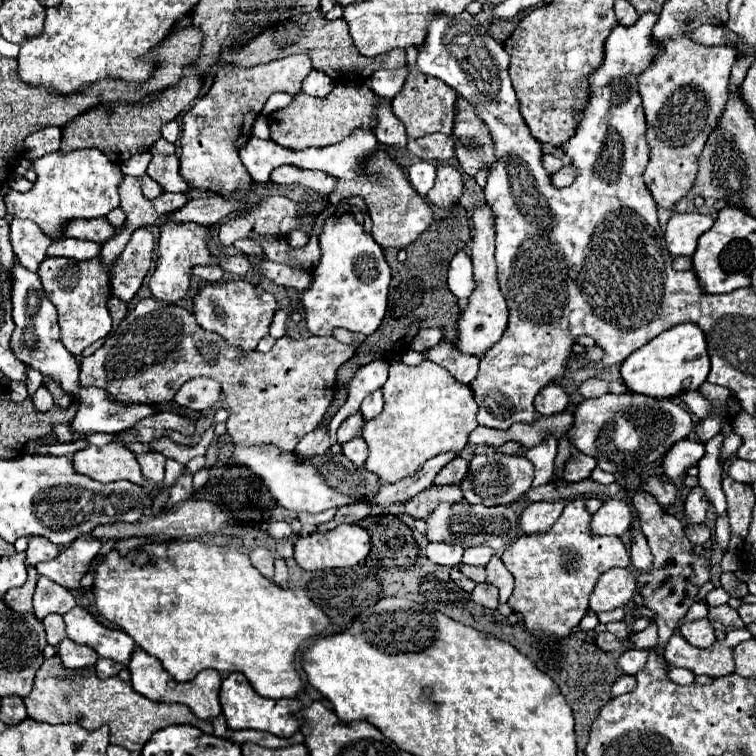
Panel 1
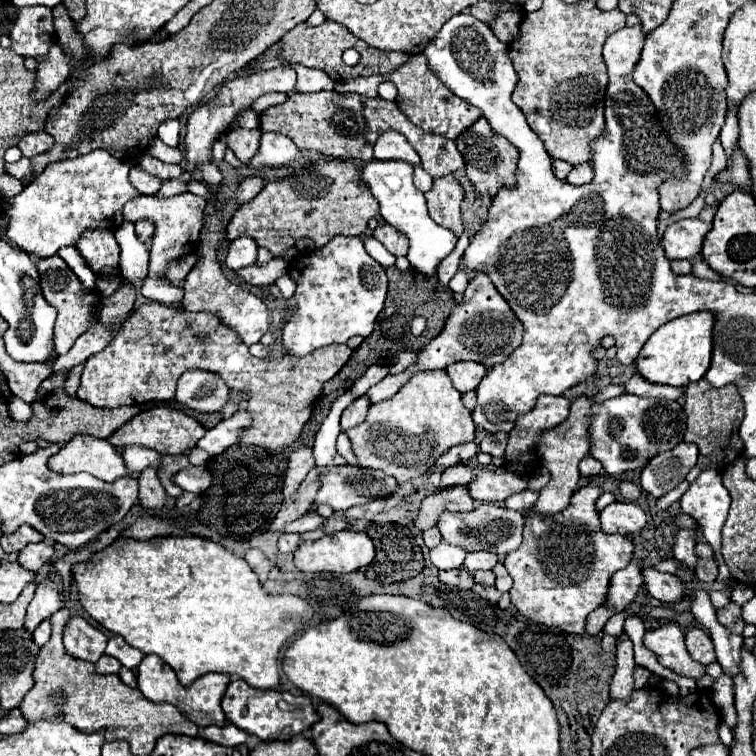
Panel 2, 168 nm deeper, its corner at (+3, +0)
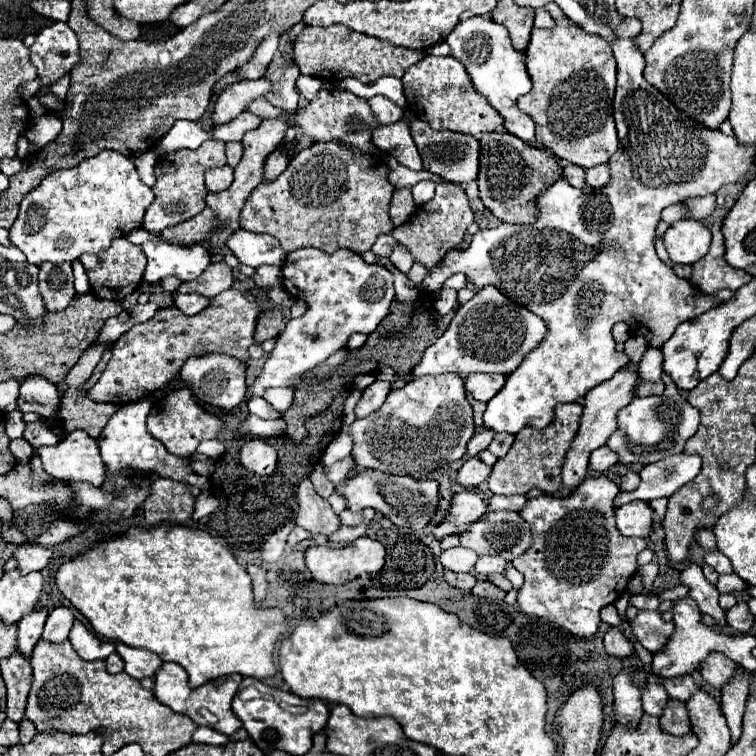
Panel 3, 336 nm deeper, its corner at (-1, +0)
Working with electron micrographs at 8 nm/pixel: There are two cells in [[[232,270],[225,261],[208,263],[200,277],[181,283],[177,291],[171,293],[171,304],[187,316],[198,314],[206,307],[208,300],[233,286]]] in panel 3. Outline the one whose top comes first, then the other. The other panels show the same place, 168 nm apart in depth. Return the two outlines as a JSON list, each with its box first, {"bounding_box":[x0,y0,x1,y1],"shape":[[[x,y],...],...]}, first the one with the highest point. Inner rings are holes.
[{"bounding_box":[177,261,233,300],"shape":[[[225,261],[210,262],[200,277],[181,283],[177,291],[199,294],[210,300],[233,286],[232,270]]]},{"bounding_box":[171,291,208,316],"shape":[[[178,291],[172,292],[171,294],[173,296],[171,304],[176,305],[187,316],[198,314],[208,304],[207,298],[199,294],[180,293]]]}]

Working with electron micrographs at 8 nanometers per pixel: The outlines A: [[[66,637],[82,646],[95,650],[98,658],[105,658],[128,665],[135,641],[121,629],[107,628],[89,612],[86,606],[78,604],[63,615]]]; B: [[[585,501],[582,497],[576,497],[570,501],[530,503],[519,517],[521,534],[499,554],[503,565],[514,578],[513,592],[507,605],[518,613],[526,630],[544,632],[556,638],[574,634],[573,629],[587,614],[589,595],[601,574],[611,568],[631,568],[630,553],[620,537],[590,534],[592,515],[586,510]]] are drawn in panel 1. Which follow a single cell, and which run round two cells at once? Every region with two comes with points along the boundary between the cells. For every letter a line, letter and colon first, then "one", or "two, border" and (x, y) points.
A: one
B: two, border (566, 501), (558, 518), (545, 532), (521, 534)

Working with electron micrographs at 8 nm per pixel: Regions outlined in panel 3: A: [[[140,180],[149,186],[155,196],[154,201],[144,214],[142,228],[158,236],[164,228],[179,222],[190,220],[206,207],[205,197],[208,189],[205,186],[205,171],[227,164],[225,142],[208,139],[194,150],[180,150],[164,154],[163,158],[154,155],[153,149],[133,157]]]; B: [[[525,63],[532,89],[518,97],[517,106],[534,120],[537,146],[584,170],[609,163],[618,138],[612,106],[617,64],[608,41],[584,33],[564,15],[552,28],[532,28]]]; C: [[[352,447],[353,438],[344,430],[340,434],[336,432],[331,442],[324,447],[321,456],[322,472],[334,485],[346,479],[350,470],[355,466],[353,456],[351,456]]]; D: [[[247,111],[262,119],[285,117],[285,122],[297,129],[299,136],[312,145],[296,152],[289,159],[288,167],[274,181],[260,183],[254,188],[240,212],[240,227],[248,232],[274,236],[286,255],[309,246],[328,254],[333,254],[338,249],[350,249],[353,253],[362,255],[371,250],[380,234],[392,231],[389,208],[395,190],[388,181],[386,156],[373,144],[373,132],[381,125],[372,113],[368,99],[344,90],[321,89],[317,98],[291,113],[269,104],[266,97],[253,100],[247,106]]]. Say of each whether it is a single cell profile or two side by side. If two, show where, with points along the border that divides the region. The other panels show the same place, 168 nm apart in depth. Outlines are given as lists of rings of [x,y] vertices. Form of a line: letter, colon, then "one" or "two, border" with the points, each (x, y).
A: two, border (158, 158), (154, 165), (155, 183), (151, 189)
B: one
C: two, border (350, 455), (329, 465), (322, 465)
D: two, border (312, 144), (316, 141), (335, 140), (363, 153), (376, 156), (381, 154)

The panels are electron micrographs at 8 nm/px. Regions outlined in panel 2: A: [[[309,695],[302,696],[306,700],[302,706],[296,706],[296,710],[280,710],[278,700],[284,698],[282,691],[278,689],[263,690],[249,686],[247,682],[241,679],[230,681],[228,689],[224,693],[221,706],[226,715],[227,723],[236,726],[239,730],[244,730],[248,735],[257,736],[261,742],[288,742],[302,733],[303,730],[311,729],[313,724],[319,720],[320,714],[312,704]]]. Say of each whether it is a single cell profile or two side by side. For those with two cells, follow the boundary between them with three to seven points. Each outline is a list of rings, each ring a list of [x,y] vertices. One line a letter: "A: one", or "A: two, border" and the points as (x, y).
A: one

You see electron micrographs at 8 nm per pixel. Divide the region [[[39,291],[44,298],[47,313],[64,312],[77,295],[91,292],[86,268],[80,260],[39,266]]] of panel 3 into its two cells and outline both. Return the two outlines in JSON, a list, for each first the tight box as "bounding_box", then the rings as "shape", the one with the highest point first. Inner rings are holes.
[{"bounding_box":[72,260,91,295],"shape":[[[80,260],[72,261],[73,276],[75,278],[75,289],[77,295],[88,294],[91,292],[91,284],[86,273],[86,268]]]},{"bounding_box":[39,262,77,313],"shape":[[[43,262],[40,264],[39,291],[44,298],[47,313],[67,310],[73,299],[77,298],[71,262],[63,264]]]}]

